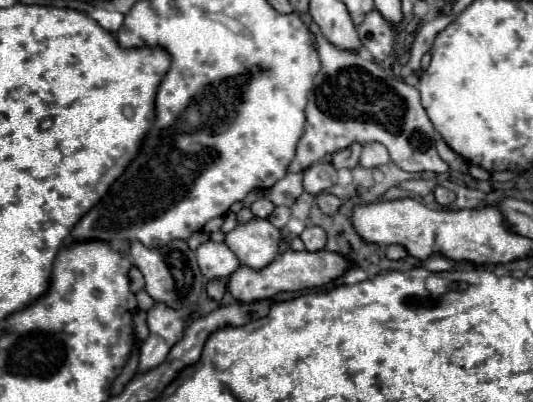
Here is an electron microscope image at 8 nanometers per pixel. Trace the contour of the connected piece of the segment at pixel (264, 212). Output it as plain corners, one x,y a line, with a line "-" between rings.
261,197
261,199
257,199
257,201
251,205
251,213
253,213
255,217
261,217
261,219
269,217
269,215
273,213
273,209
275,209
275,205
273,205
267,197

